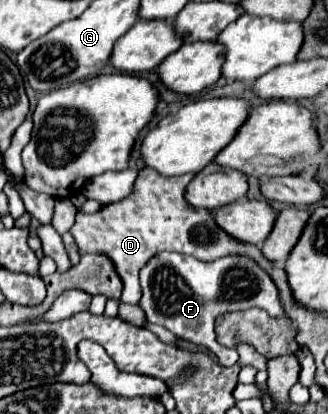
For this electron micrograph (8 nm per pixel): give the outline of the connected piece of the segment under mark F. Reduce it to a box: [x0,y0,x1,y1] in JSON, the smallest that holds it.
[140,253,282,367]

